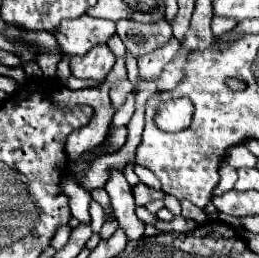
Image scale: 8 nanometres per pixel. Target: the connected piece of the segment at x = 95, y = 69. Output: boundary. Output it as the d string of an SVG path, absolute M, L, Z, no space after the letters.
M97 45L87 55L71 59L71 73L77 79L103 81L111 71L113 63L115 63L115 55L107 49L107 45Z

